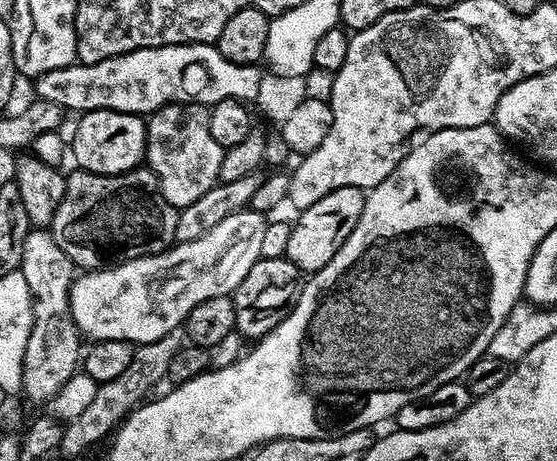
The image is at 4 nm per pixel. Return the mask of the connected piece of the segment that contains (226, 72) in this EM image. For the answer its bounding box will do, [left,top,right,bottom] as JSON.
[33,42,263,116]

